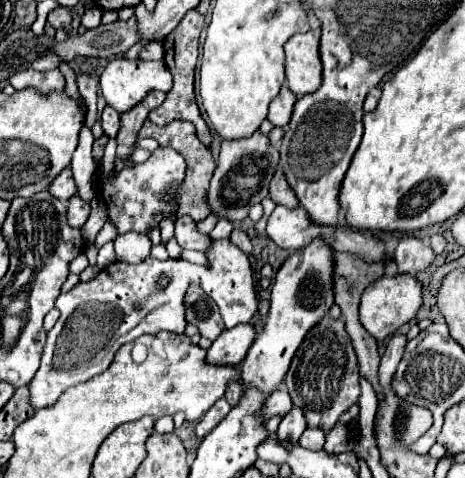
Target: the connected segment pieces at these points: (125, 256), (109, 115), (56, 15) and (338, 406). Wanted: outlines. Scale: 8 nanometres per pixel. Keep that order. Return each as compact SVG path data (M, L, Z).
M136 233L119 234L114 240L114 250L118 261L136 264L150 255L150 239Z
M104 107L104 111L102 111L102 127L104 127L104 133L108 137L116 137L118 127L120 127L120 115L112 107Z
M58 7L58 9L54 9L52 13L48 13L48 23L50 23L54 29L64 29L64 27L70 25L70 21L72 21L72 15L70 15L70 11L64 9L64 7Z
M326 315L306 335L300 351L294 355L290 363L284 381L294 405L304 411L308 427L322 429L326 433L336 425L336 419L350 407L350 403L358 401L360 397L358 363L350 337L344 331L342 317L332 319L330 315Z

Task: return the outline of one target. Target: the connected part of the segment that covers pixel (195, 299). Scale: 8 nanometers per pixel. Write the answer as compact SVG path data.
M200 287L188 289L184 297L184 307L186 307L186 321L194 323L204 337L214 341L224 331L224 321L220 317L216 303L210 297L206 297L206 293L200 291Z

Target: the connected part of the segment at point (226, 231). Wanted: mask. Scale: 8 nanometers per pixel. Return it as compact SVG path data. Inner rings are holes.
M220 219L208 237L210 237L210 239L224 239L224 237L228 237L228 235L230 235L230 231L232 231L232 229L234 229L234 225L232 225L230 221Z

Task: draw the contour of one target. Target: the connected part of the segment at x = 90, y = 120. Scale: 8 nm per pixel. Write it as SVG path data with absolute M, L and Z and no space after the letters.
M80 73L77 77L77 85L80 95L86 102L86 125L92 128L97 119L97 84L98 75Z

